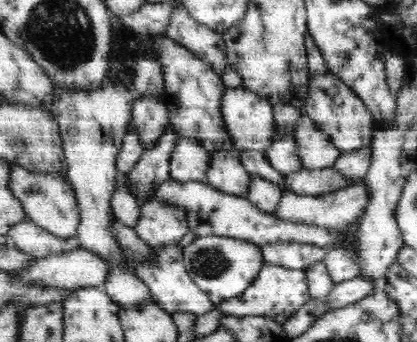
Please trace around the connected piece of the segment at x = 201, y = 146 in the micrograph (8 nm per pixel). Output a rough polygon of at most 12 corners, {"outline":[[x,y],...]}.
{"outline":[[179,137],[170,180],[204,182],[210,151]]}

